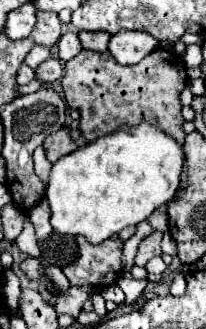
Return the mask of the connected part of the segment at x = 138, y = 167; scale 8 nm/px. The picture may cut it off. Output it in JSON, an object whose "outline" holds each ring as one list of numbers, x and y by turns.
{"outline":[[138,125,138,127,124,127,116,133,98,137,96,141,78,147,76,151,60,157,50,171,48,185,46,185,46,199,50,203,50,223,56,233,62,235,82,235,90,243,102,243,114,233,120,233,128,225,142,223,156,207,168,203,180,181,182,171,182,149,178,143,172,141,166,133,160,133,154,125]]}

